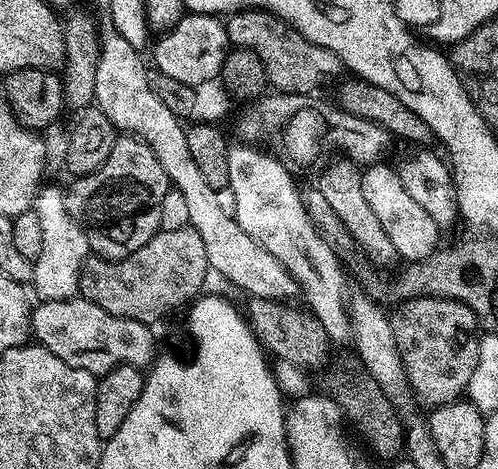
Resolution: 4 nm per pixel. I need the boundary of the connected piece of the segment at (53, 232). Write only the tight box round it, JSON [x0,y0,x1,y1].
[31,186,91,302]

